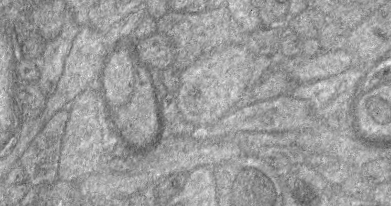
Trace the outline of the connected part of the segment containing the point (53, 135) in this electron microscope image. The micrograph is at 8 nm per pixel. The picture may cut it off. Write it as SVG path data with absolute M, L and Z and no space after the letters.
M58 111L32 140L18 163L23 167L27 182L35 187L54 183L57 178L62 140L70 111Z

